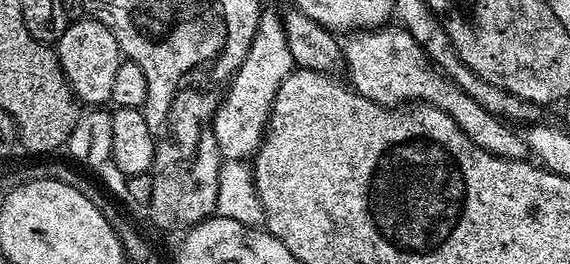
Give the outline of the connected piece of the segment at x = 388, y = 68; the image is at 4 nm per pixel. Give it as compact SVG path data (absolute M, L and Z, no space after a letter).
M381 25L371 29L353 29L343 36L346 79L353 91L384 107L407 104L409 101L429 103L442 109L476 145L507 159L525 158L523 138L511 131L503 118L490 114L478 101L474 101L447 75L439 73L425 55L424 50L399 25Z

